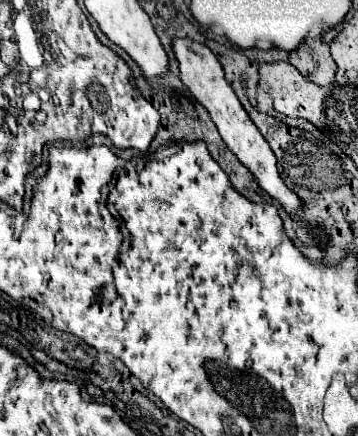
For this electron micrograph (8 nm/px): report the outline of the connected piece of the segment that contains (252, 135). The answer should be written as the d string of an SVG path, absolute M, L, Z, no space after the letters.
M175 37L175 39L171 39L171 47L173 47L173 53L175 53L175 59L179 61L179 71L181 71L179 77L181 77L183 85L191 91L191 95L203 107L207 107L207 111L209 111L213 123L217 125L219 135L227 143L227 147L255 175L255 179L257 179L257 183L259 183L259 187L263 191L267 191L273 199L277 199L285 207L287 213L295 213L299 209L301 201L281 181L279 171L277 171L277 161L275 161L275 155L273 155L269 143L263 139L263 135L259 133L259 129L253 125L253 121L249 119L247 111L243 109L243 105L239 103L237 95L233 93L231 85L225 81L223 67L217 61L217 57L211 53L211 49L207 49L201 43L195 43L191 39L179 39L179 37Z

